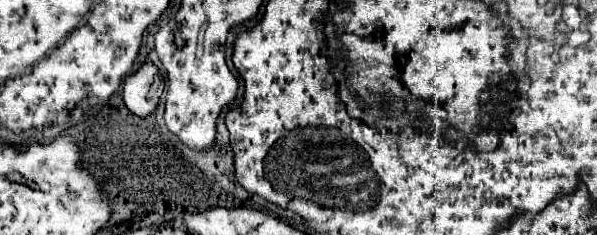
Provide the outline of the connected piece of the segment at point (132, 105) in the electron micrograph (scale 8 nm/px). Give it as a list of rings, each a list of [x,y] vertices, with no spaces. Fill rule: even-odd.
[[[144,64],[124,80],[124,104],[138,118],[150,116],[162,96],[162,76],[154,64]]]

